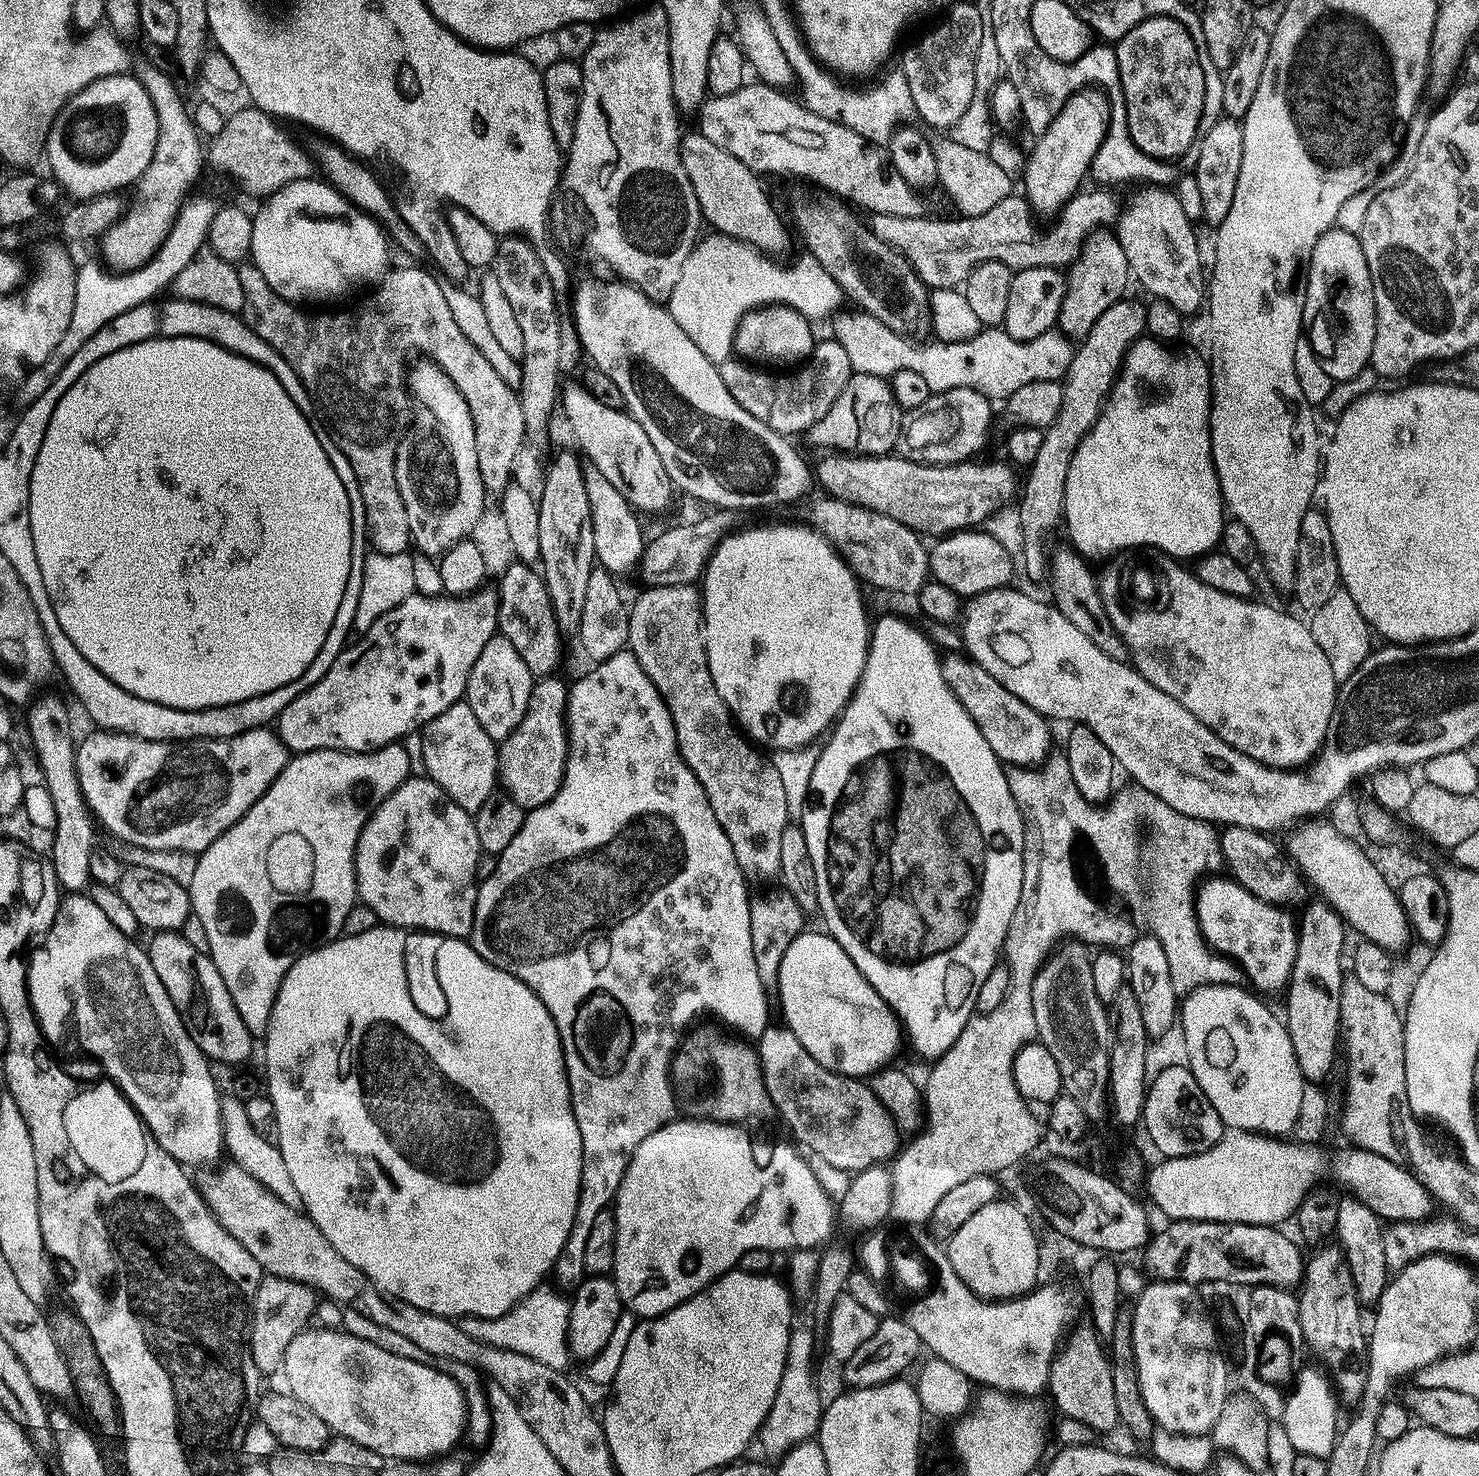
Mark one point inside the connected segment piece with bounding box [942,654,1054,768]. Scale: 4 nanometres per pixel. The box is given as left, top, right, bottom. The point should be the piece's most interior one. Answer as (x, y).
(1021, 738)

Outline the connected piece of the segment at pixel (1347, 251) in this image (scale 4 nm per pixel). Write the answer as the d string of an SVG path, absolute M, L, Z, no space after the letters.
M1339 230L1327 232L1318 242L1318 246L1314 246L1312 262L1308 265L1306 273L1306 283L1308 286L1308 297L1304 307L1306 339L1312 343L1314 354L1322 362L1322 370L1330 374L1333 382L1358 378L1358 374L1372 363L1376 337L1374 282L1370 274L1370 262L1366 262L1366 254L1360 245L1359 236Z

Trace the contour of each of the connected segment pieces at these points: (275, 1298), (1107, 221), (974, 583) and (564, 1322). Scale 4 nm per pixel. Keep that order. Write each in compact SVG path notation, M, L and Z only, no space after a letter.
M268 1276L260 1283L252 1307L252 1353L261 1377L268 1378L283 1369L290 1342L313 1323L317 1305L316 1289L305 1284L277 1276Z
M1084 190L1073 196L1062 210L1061 220L1049 232L1036 233L1037 217L1031 204L1019 194L1006 197L987 214L971 218L907 220L878 216L874 220L874 231L881 242L906 257L911 271L929 290L959 289L967 284L975 268L986 262L1002 262L1002 266L1011 268L1013 273L1035 268L1068 270L1096 232L1105 226L1115 225L1120 219L1122 204L1108 193L1111 191L1096 191L1100 192Z
M965 530L954 532L933 543L930 548L932 558L931 579L937 584L954 590L962 598L981 596L999 588L1007 588L1013 583L1012 575L1018 572L1018 564L1012 561L1010 553L1000 540L995 540L988 530Z
M541 1286L510 1314L497 1320L483 1320L473 1316L463 1317L459 1326L470 1338L482 1342L491 1348L510 1350L514 1354L522 1354L526 1358L534 1358L534 1362L542 1362L542 1366L550 1366L554 1370L564 1372L570 1361L568 1346L568 1327L572 1318L572 1306L567 1295L554 1292L549 1286Z

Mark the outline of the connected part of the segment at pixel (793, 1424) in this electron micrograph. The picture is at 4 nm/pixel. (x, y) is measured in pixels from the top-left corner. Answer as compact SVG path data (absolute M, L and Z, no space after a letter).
M797 1327L790 1338L786 1374L782 1374L778 1398L774 1398L774 1406L760 1428L759 1447L764 1447L768 1456L783 1458L800 1444L815 1441L820 1434L820 1422L824 1417L825 1407L825 1401L820 1401L820 1392L816 1389L816 1336Z

